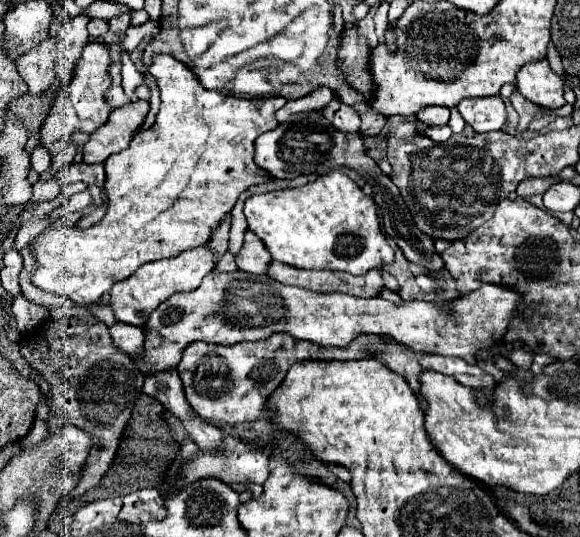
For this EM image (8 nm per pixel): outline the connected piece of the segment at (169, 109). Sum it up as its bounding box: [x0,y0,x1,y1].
[32,54,288,306]

